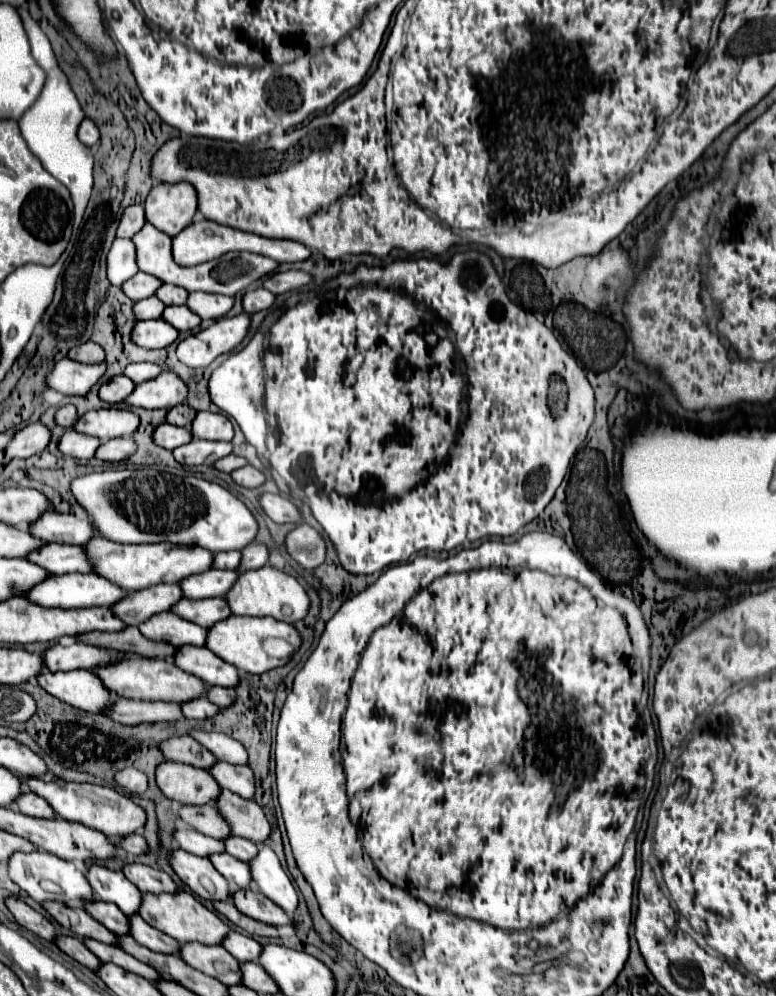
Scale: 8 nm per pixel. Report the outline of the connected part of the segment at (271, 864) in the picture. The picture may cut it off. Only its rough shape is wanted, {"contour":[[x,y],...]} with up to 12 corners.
{"contour":[[268,845],[250,861],[256,887],[288,915],[298,891]]}

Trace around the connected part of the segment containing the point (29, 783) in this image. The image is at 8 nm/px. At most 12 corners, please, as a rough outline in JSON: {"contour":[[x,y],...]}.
{"contour":[[26,779],[62,819],[116,841],[146,825],[112,787]]}

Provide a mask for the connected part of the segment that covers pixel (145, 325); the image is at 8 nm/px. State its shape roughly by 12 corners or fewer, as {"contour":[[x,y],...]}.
{"contour":[[164,319],[138,321],[132,341],[164,349],[178,331]]}

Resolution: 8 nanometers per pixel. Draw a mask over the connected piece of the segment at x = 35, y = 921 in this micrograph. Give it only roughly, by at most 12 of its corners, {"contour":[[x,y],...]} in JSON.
{"contour":[[6,899],[22,927],[46,941],[56,941],[54,925],[24,901]]}

